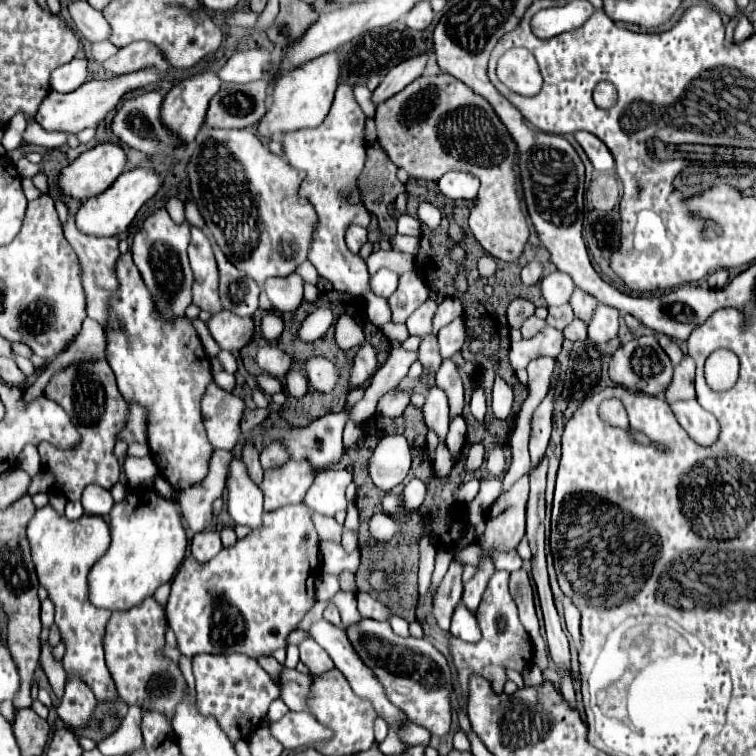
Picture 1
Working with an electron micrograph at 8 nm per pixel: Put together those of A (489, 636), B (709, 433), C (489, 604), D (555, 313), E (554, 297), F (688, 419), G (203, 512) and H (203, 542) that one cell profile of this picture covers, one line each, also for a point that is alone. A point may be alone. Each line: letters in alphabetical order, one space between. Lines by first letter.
A C
B F
D
E
G
H

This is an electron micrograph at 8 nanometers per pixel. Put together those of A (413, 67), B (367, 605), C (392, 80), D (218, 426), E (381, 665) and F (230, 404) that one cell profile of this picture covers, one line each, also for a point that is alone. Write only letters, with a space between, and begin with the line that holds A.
A C
B
D F
E

